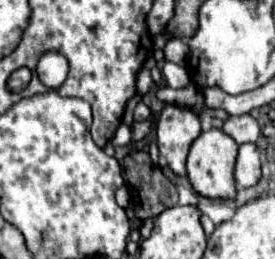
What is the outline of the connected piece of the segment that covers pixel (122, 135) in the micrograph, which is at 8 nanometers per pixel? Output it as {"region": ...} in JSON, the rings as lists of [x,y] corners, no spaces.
{"region":[[[121,124],[121,126],[117,128],[111,144],[113,144],[113,146],[127,146],[127,144],[131,144],[131,130],[129,130],[127,124]]]}

